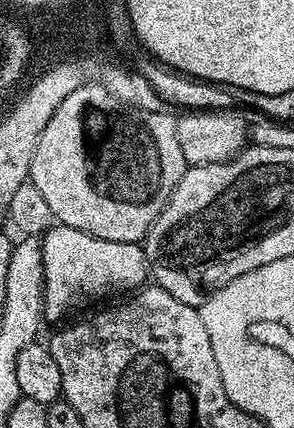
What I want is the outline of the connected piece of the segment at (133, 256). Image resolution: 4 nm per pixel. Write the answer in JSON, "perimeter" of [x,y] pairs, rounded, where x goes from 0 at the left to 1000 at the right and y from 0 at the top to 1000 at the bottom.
{"perimeter":[[[180,526],[146,549],[143,596],[143,734],[153,745],[204,743],[269,706],[313,706],[323,696],[367,696],[378,687],[432,689],[473,680],[510,650],[510,614],[490,596],[486,572],[347,561],[235,528]]]}

